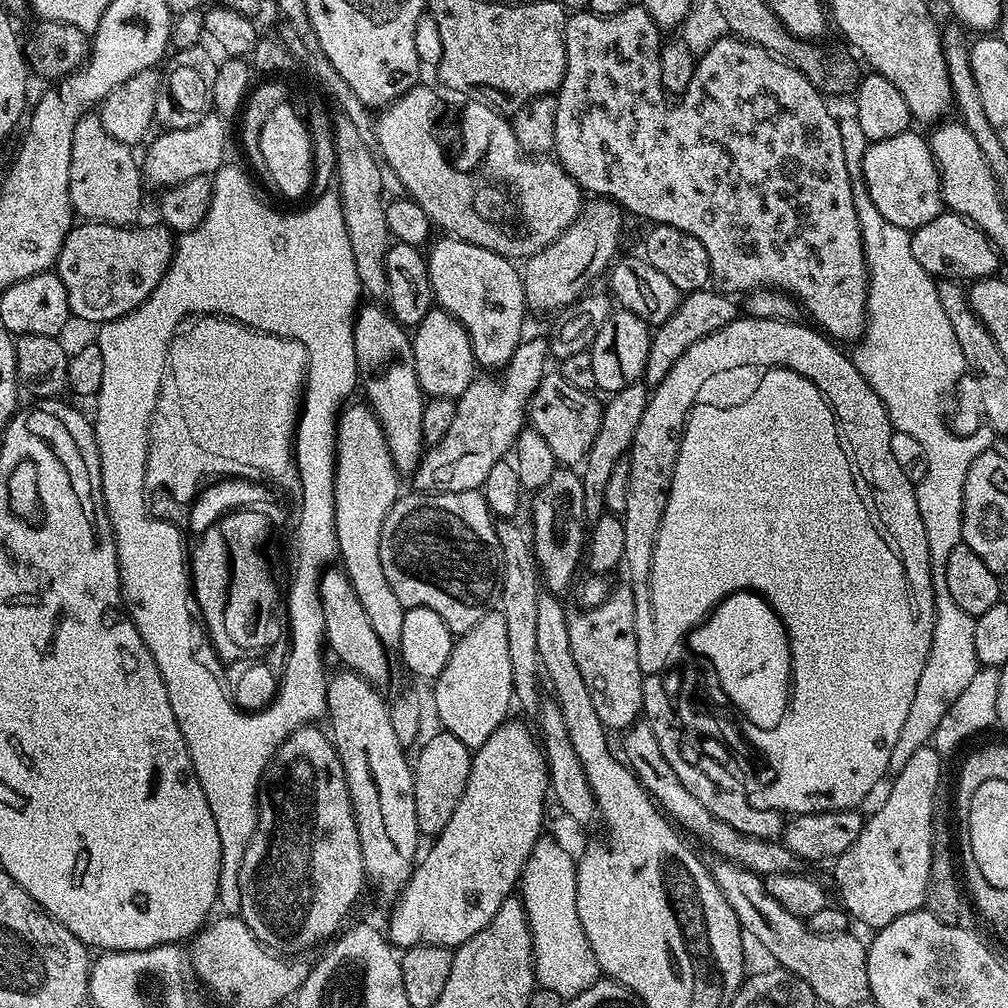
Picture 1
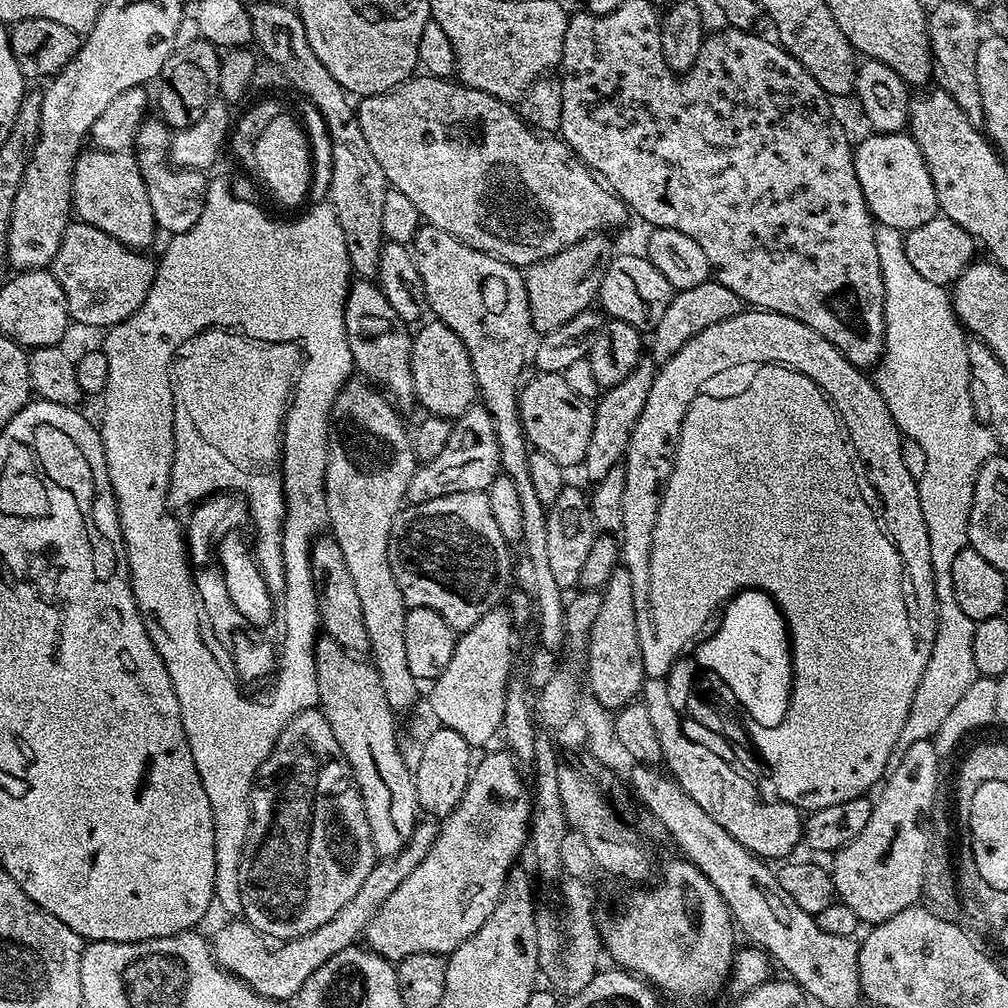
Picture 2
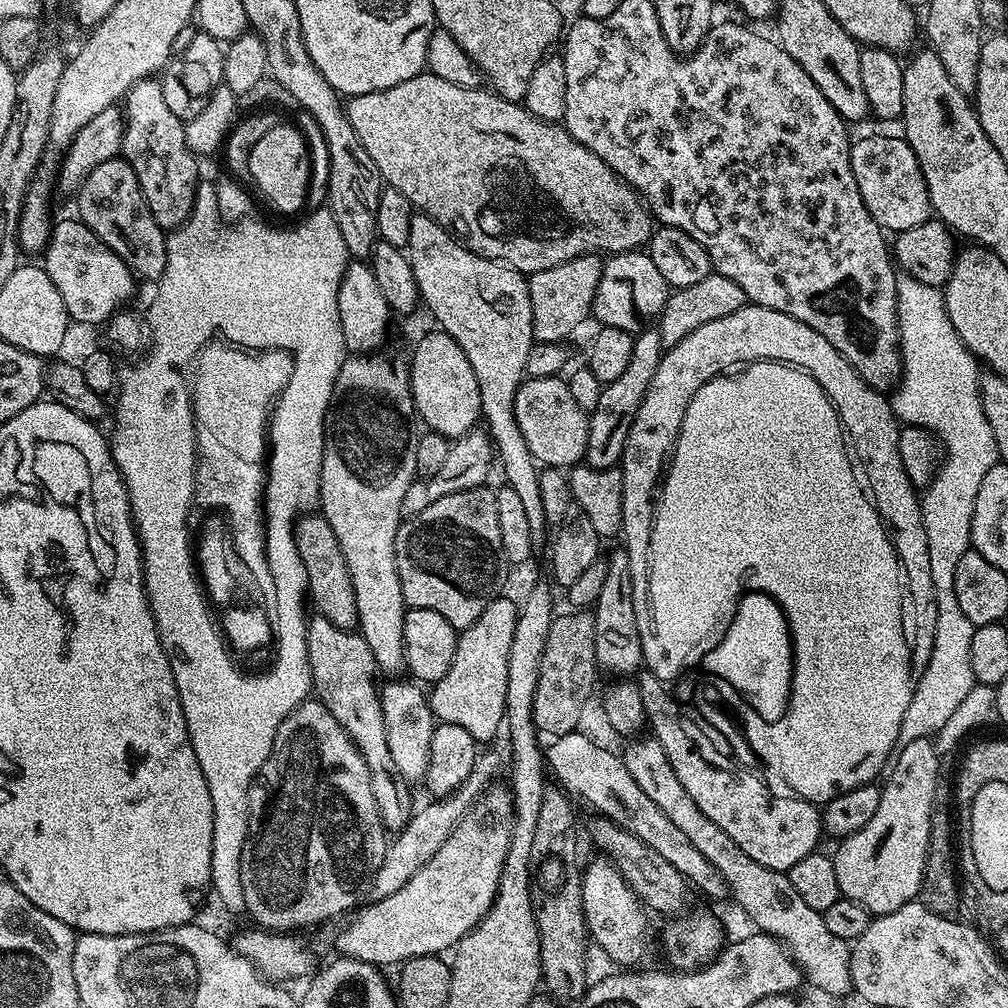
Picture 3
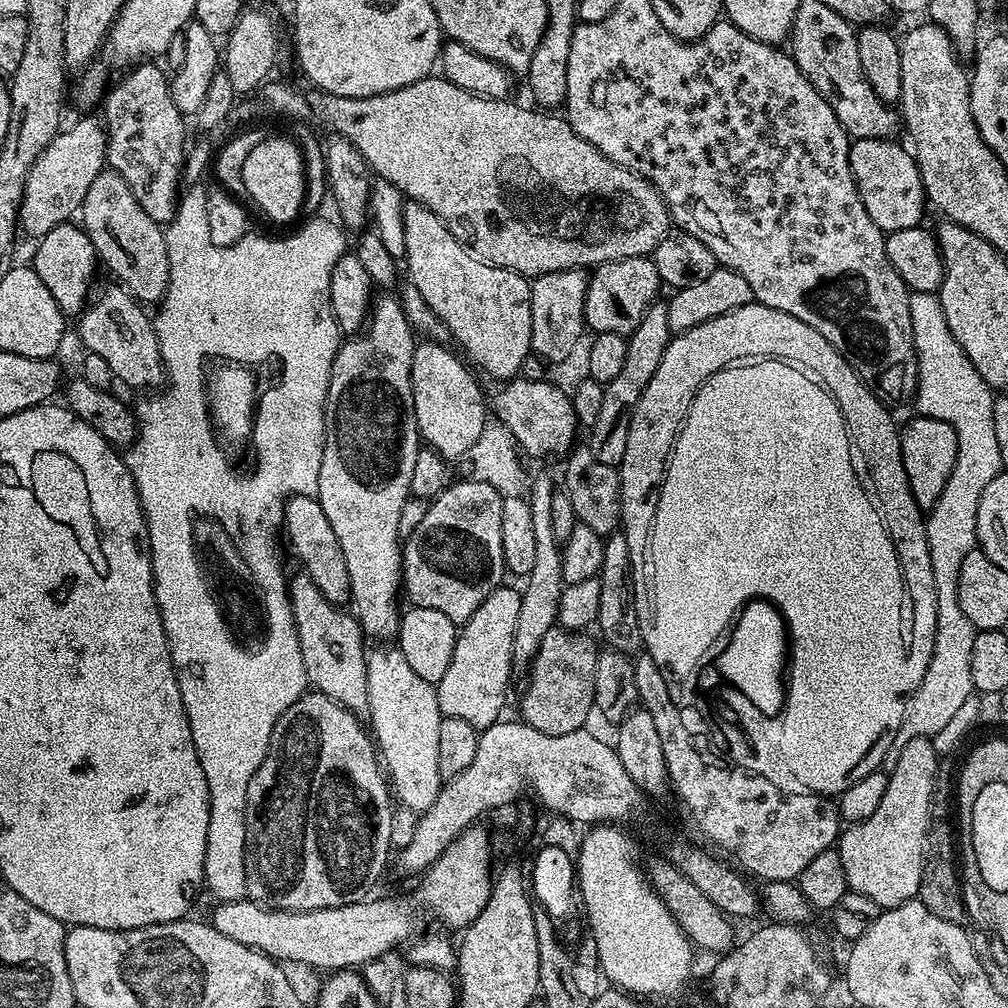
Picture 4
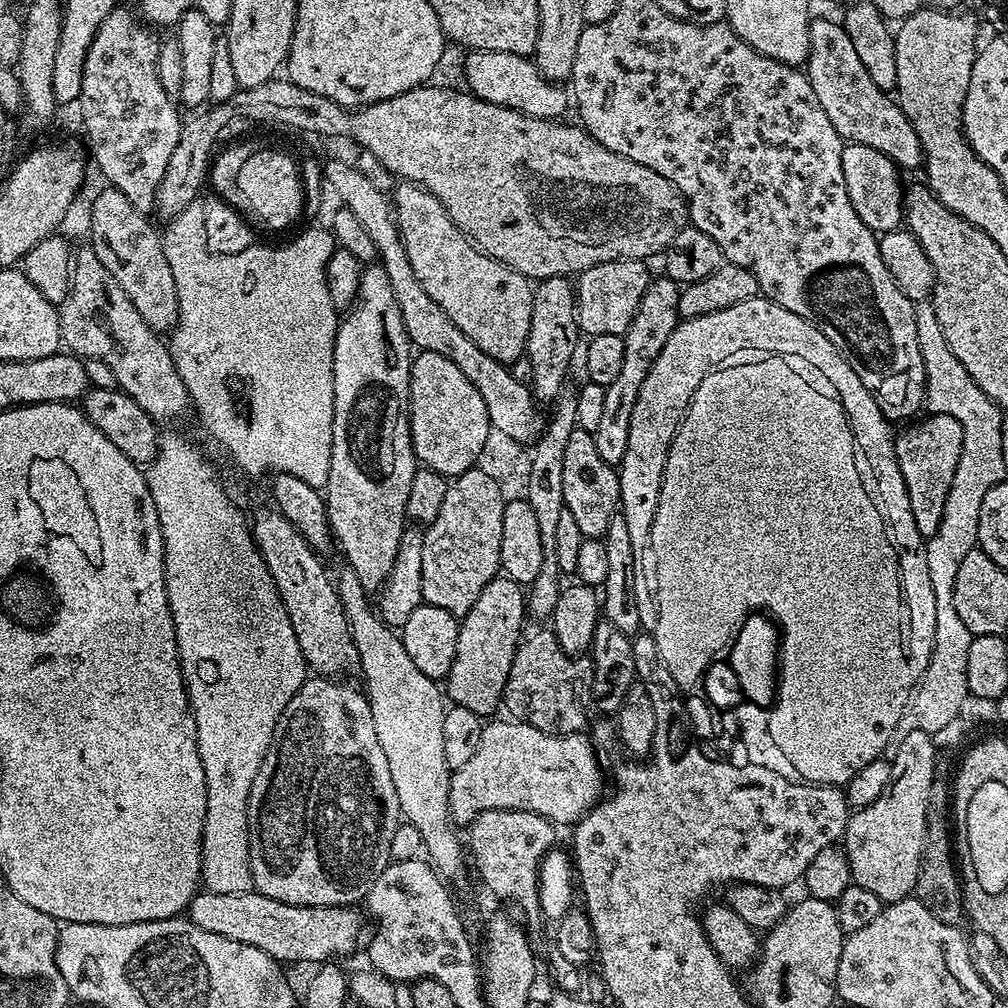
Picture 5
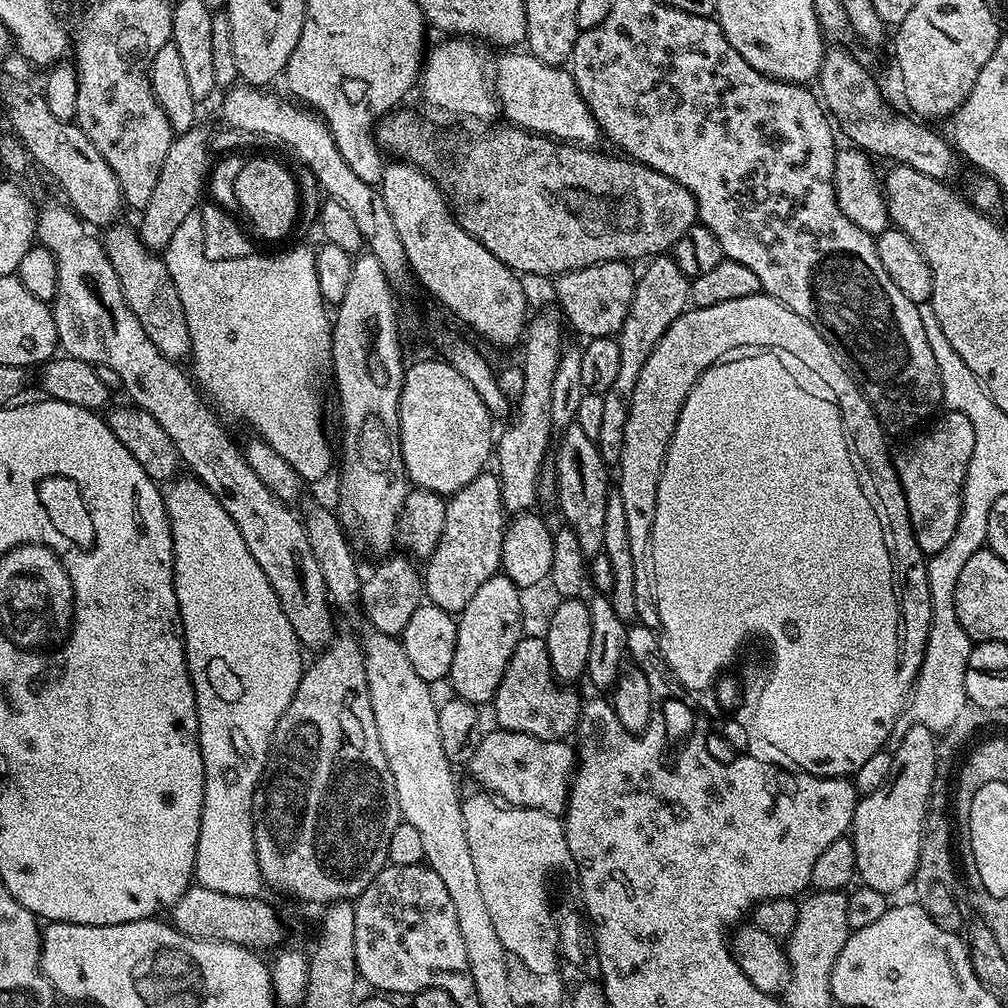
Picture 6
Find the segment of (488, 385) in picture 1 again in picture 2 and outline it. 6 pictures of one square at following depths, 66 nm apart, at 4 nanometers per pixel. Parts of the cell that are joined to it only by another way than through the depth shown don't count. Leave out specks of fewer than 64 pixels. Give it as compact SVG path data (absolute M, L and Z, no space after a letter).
M473 406L455 417L452 433L442 454L417 467L416 473L410 478L406 500L408 504L421 504L459 492L483 492L494 482L500 471L500 447L494 418L487 408Z

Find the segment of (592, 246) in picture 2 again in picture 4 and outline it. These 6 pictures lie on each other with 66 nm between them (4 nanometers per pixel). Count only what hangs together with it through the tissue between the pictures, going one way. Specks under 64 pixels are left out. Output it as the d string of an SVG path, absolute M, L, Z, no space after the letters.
M571 268L535 277L531 281L530 338L532 352L549 365L560 364L580 344L580 335L586 332L584 303L589 273L583 268Z

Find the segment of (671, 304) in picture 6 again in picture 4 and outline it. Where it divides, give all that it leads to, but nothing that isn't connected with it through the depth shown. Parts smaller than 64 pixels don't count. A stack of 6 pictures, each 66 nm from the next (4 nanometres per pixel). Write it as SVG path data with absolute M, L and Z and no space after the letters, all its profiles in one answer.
M667 303L651 304L632 335L627 337L626 363L622 370L604 385L602 407L598 414L598 422L587 433L586 447L598 458L598 462L606 462L618 466L622 462L622 454L626 454L626 434L630 434L630 418L638 398L642 398L642 390L646 390L646 382L654 378L654 370L658 370L658 362L662 362L662 354L666 354L666 346L671 342L674 333L670 330L670 321L666 319Z

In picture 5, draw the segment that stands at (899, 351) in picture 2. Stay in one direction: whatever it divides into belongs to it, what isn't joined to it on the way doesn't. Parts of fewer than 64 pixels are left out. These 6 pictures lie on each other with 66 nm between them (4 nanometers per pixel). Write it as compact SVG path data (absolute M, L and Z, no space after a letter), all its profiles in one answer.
M920 302L916 304L916 321L918 322L918 340L922 346L924 355L924 365L926 366L926 382L928 390L926 393L926 408L929 413L937 412L946 414L950 418L958 418L962 422L964 431L964 445L962 446L962 458L958 462L958 470L954 478L954 486L950 486L950 494L946 496L946 510L942 512L942 522L933 536L927 537L924 553L926 554L926 566L930 570L930 586L934 586L934 642L932 648L938 648L940 642L940 652L946 655L944 642L944 624L961 624L962 618L956 620L958 610L952 612L954 607L954 581L958 579L958 565L962 563L962 558L970 554L970 550L978 544L978 514L982 514L982 498L986 498L986 490L990 490L994 485L1001 483L1000 467L1000 422L1002 419L1002 409L995 404L970 378L966 366L958 362L954 350L950 350L950 342L946 342L946 334L942 334L942 325L938 323L938 314L934 314L931 303Z

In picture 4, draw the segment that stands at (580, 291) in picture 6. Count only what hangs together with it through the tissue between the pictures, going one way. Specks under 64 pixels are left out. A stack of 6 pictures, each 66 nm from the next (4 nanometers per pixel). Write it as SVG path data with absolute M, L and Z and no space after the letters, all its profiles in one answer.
M648 256L622 258L621 260L611 260L609 264L601 264L588 277L588 289L586 290L586 302L584 303L585 325L593 333L609 332L627 338L632 335L633 330L638 326L638 322L642 322L648 307L657 303L659 296L656 295L660 291L662 291L660 275L654 266L654 262Z

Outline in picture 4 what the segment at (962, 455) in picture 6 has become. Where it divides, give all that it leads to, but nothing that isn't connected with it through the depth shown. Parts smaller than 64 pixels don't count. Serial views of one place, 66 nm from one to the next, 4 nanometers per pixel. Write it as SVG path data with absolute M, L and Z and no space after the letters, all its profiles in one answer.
M919 414L913 415L908 425L900 428L900 453L914 502L922 510L930 510L942 496L942 490L950 478L958 458L958 434L954 426L938 418Z

